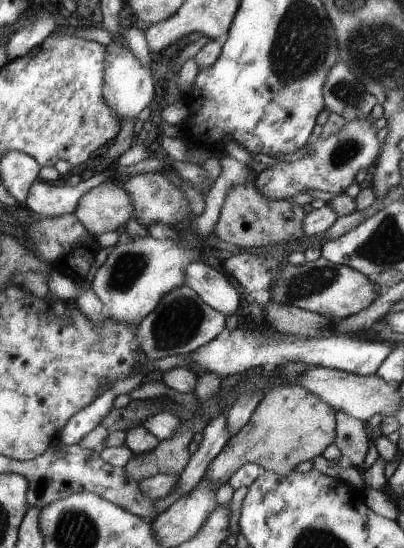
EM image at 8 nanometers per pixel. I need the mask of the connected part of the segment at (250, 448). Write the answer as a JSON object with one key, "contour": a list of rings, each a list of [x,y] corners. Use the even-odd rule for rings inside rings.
{"contour":[[[280,384],[265,393],[250,421],[230,436],[222,451],[209,461],[203,477],[219,489],[241,465],[248,462],[257,463],[280,476],[290,475],[294,470],[307,467],[316,456],[322,455],[328,445],[335,443],[339,418],[328,402],[300,384]]]}

